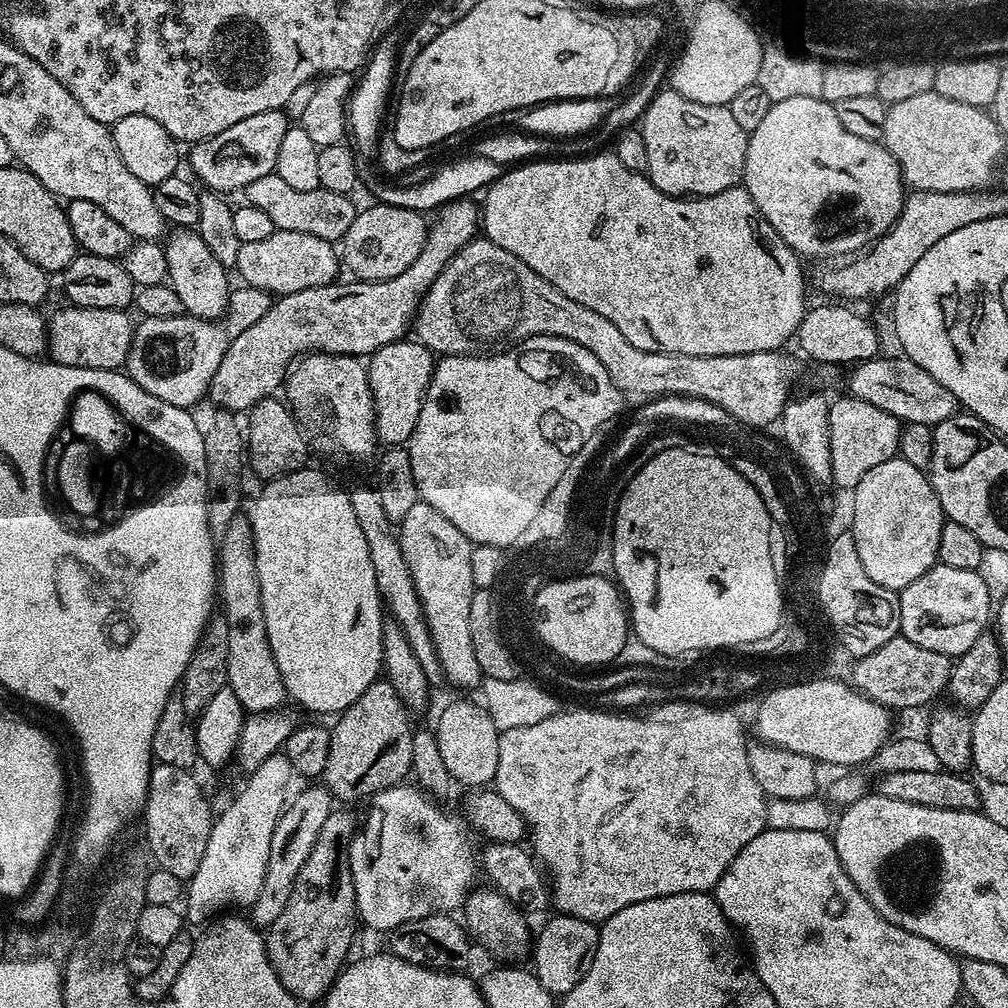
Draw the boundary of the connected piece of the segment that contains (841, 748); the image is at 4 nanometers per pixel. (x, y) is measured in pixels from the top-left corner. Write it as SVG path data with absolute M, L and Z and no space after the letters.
M819 684L804 688L788 688L788 692L775 692L772 700L764 704L764 712L758 717L758 730L764 732L766 743L786 750L794 750L794 754L806 754L817 762L825 760L828 764L850 764L846 766L867 765L872 757L890 740L888 731L892 728L889 709L882 704L875 704L869 696L864 696L852 687L841 684Z

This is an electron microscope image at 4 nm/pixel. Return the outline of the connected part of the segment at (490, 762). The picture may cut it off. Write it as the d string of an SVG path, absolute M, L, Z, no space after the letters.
M464 700L450 703L443 708L434 725L434 733L446 770L455 783L462 783L469 788L482 788L495 779L500 732L481 703Z

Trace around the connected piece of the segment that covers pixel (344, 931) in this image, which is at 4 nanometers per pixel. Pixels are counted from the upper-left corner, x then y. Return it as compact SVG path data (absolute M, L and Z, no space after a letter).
M334 810L326 818L306 866L294 878L294 890L286 910L266 932L268 957L286 990L301 1002L323 1001L348 960L350 942L358 927L354 882L348 861L358 820L348 812Z

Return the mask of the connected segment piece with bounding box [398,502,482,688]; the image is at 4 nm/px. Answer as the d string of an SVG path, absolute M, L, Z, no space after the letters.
M423 502L406 510L406 518L402 518L398 526L398 539L402 558L406 558L406 566L410 566L410 578L414 578L414 590L422 602L424 620L440 659L443 679L456 688L472 688L476 683L477 687L482 673L478 658L474 658L470 634L470 602L474 591L470 578L472 541L454 526L454 522L442 518L434 506Z

